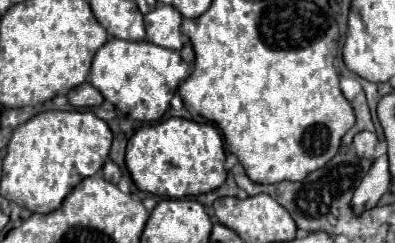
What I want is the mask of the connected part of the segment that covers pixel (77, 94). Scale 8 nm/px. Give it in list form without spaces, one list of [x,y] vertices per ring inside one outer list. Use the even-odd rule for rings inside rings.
[[[83,83],[75,87],[73,91],[69,91],[67,99],[75,107],[99,107],[103,103],[103,95],[91,83]]]

